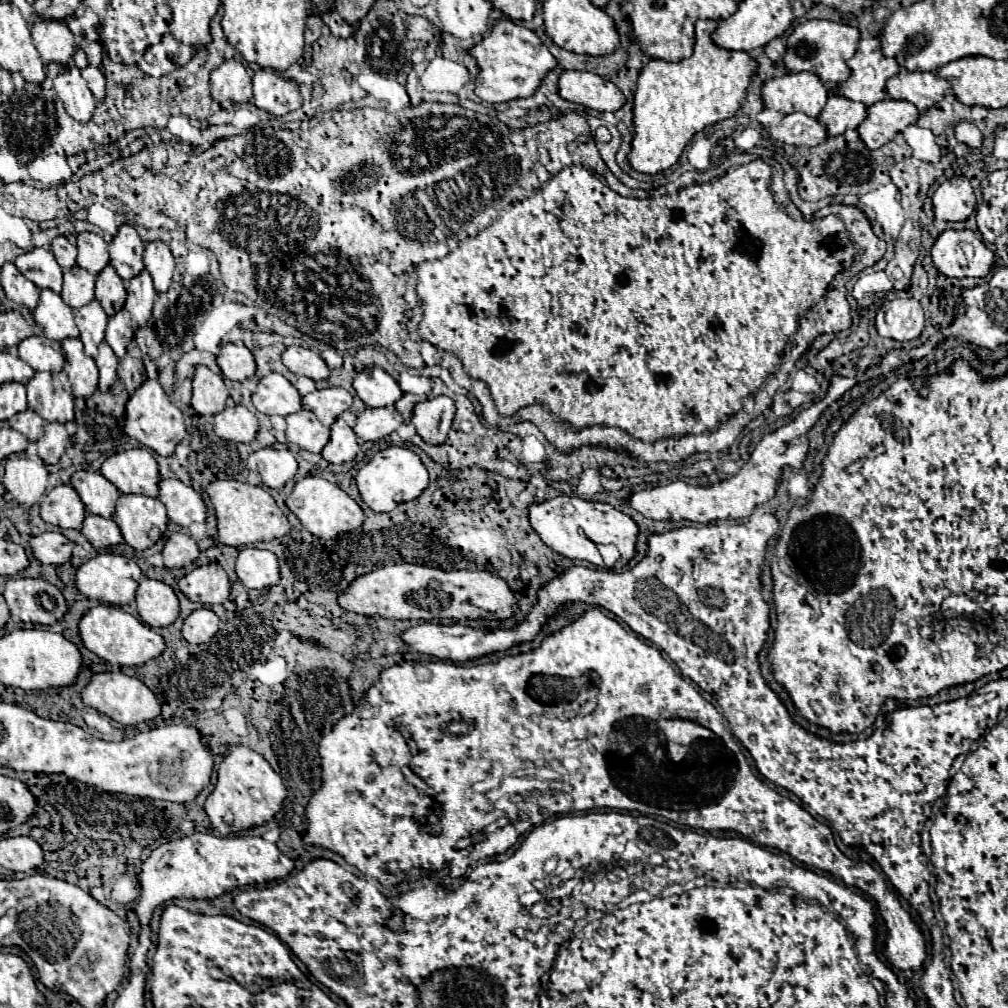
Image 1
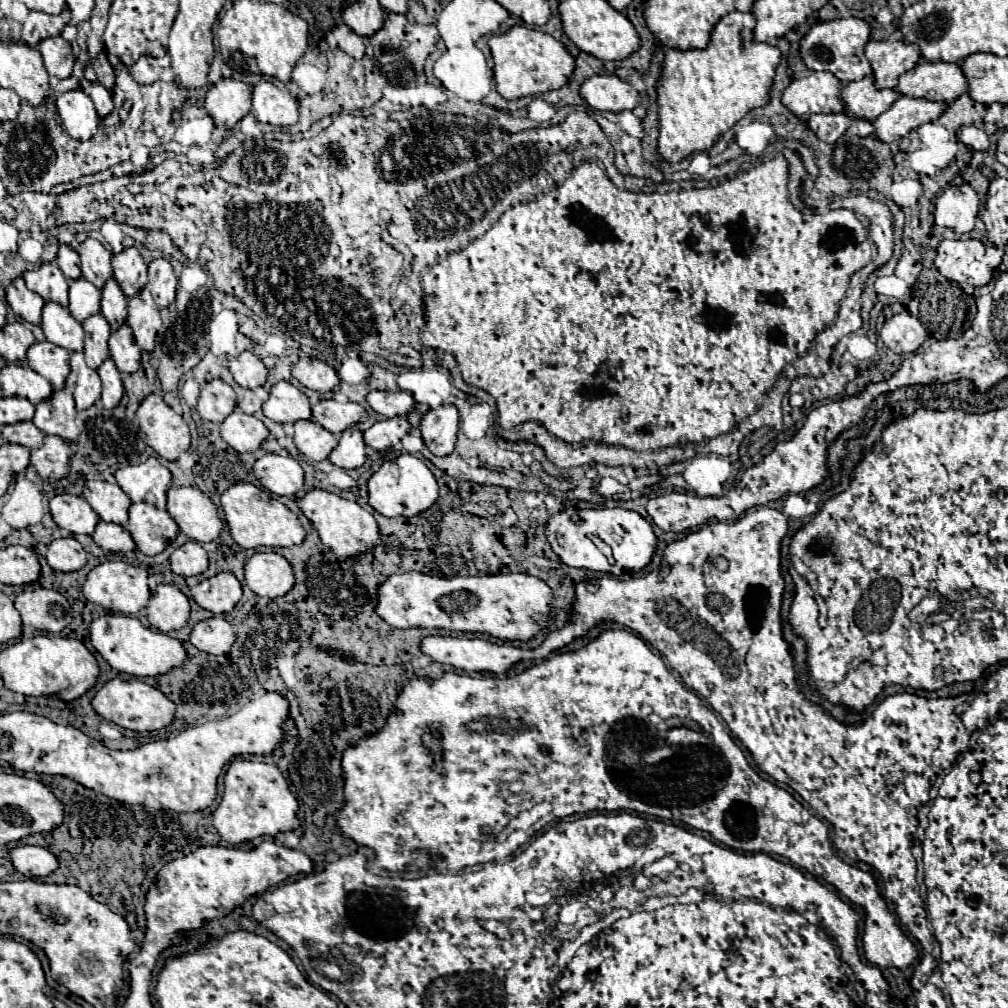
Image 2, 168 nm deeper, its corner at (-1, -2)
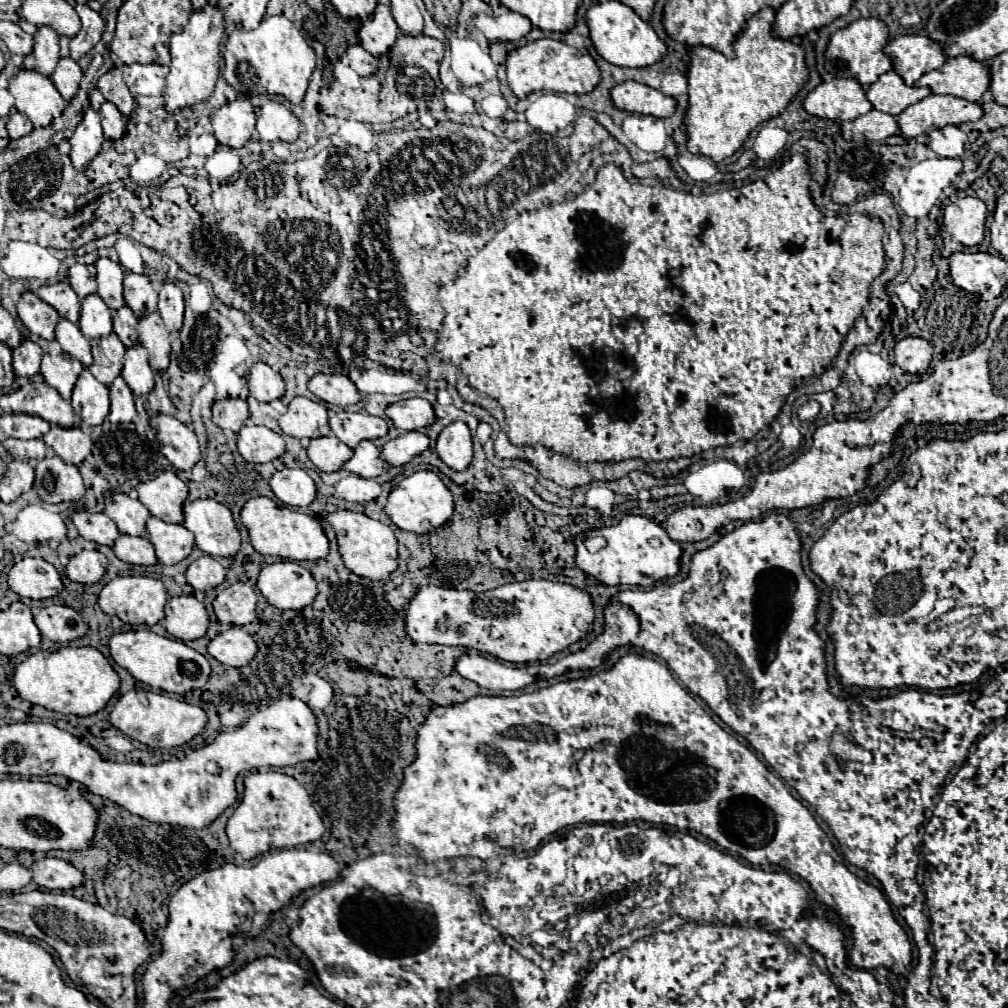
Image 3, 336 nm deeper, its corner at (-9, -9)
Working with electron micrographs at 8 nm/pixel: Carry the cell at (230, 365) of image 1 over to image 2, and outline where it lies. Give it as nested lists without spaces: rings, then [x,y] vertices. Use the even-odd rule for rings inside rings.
[[[244,351],[236,359],[232,359],[230,373],[240,387],[248,387],[248,389],[264,385],[268,377],[268,369],[260,361],[260,357],[256,357],[252,351]]]

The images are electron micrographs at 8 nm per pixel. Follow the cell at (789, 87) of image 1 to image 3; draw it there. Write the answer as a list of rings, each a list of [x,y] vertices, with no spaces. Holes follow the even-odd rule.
[[[832,78],[806,94],[804,110],[810,116],[844,122],[870,112],[872,104],[854,78]]]

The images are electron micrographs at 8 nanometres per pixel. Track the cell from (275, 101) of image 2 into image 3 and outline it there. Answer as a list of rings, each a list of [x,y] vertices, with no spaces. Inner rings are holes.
[[[268,100],[258,110],[256,130],[264,142],[294,142],[300,134],[300,120],[282,102]]]

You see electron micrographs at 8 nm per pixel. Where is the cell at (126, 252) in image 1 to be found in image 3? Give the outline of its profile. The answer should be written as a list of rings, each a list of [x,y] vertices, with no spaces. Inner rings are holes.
[[[126,272],[126,276],[124,276],[124,300],[126,300],[126,306],[130,306],[132,312],[140,318],[140,316],[146,316],[146,314],[156,310],[158,294],[154,292],[146,274]]]

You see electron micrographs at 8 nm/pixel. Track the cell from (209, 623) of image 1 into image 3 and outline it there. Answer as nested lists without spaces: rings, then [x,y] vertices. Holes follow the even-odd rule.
[[[232,626],[208,644],[208,654],[226,666],[246,666],[256,654],[256,642],[240,626]]]

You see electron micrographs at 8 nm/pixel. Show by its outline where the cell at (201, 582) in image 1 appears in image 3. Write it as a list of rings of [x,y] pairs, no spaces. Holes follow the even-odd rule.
[[[236,582],[224,588],[212,602],[214,614],[220,622],[244,626],[254,622],[256,614],[256,592],[244,582]]]

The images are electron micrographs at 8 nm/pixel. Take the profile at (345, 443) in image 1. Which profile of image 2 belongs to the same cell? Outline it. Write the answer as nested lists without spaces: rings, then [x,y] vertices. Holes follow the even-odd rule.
[[[350,427],[340,435],[338,447],[328,457],[342,469],[358,469],[366,463],[366,443],[358,427]]]

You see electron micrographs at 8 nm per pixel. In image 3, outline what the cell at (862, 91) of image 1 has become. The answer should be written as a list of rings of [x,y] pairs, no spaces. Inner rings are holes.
[[[900,36],[888,42],[884,54],[892,60],[894,72],[912,86],[922,74],[936,70],[946,60],[942,48],[928,36]]]

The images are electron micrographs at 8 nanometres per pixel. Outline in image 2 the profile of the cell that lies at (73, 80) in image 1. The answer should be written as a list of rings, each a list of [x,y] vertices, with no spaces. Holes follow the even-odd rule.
[[[66,91],[56,99],[58,115],[62,117],[62,123],[68,131],[68,135],[76,141],[86,141],[92,135],[96,135],[100,117],[94,109],[92,99],[82,91]]]

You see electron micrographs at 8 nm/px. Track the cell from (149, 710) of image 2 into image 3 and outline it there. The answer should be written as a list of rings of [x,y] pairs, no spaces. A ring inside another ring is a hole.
[[[140,688],[140,690],[130,690],[116,700],[110,712],[110,724],[120,732],[124,732],[128,738],[138,740],[150,748],[172,748],[186,744],[204,730],[206,712],[188,702]]]

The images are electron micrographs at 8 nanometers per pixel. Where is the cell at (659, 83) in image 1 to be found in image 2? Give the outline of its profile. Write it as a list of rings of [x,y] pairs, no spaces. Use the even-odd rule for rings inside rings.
[[[734,11],[718,21],[712,31],[706,49],[666,49],[662,79],[658,83],[658,115],[660,115],[660,137],[658,151],[666,161],[682,161],[694,151],[708,151],[714,143],[732,129],[750,109],[764,107],[770,101],[770,89],[776,77],[776,67],[780,65],[780,49],[768,43],[754,41],[756,19],[752,13]]]

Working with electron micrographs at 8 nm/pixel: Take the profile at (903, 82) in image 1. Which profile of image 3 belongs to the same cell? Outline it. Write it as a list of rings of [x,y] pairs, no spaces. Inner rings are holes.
[[[948,58],[940,68],[926,72],[916,86],[926,86],[934,94],[956,96],[968,102],[982,102],[982,94],[990,86],[988,66],[972,58]]]

